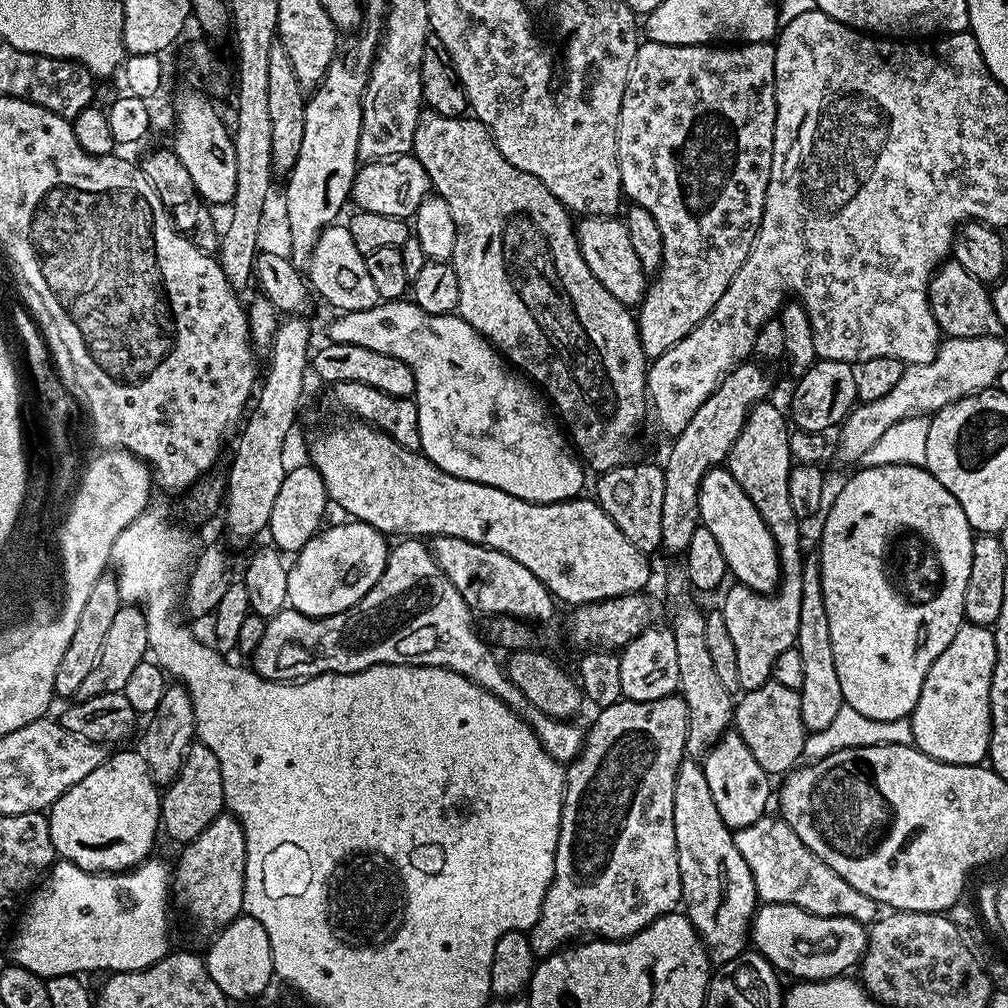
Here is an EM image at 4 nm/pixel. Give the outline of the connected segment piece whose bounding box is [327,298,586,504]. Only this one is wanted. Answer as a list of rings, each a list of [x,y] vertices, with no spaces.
[[[401,298],[387,301],[383,306],[371,308],[368,312],[346,312],[337,315],[337,317],[337,320],[332,320],[328,324],[327,339],[331,343],[366,346],[366,350],[378,350],[378,354],[390,354],[394,358],[406,362],[406,366],[414,374],[414,382],[416,383],[414,399],[416,401],[416,409],[418,410],[419,451],[430,462],[434,462],[439,468],[446,470],[446,474],[457,476],[458,478],[466,478],[470,482],[482,482],[486,486],[494,486],[514,498],[522,498],[531,504],[553,504],[563,500],[575,500],[583,493],[580,491],[584,488],[585,465],[578,459],[577,453],[574,451],[565,429],[558,423],[557,417],[555,415],[552,415],[553,417],[548,416],[549,405],[542,399],[541,393],[523,375],[513,371],[506,363],[504,357],[480,333],[474,330],[474,326],[466,323],[461,316],[458,314],[450,316],[426,314],[426,310],[422,310],[419,306],[413,304],[411,299]]]

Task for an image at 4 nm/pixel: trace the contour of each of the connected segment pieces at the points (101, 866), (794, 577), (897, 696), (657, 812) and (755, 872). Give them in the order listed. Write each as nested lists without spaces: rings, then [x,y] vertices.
[[[139,750],[116,752],[109,755],[91,774],[86,774],[82,782],[70,786],[52,803],[47,813],[50,826],[50,838],[56,847],[56,855],[61,860],[68,860],[87,872],[126,872],[135,868],[143,860],[153,855],[152,847],[156,844],[156,832],[161,831],[160,798],[162,792],[155,780],[146,758]]]
[[[772,402],[756,404],[748,411],[742,434],[738,434],[726,461],[728,472],[734,474],[738,486],[746,490],[746,498],[750,498],[758,514],[762,514],[762,522],[766,522],[780,554],[781,578],[775,592],[756,592],[753,588],[735,586],[724,596],[722,611],[726,618],[726,631],[734,641],[738,682],[744,692],[772,680],[778,654],[793,647],[798,634],[805,553],[800,552],[802,522],[790,506],[789,480],[794,461],[790,454],[789,431],[790,424],[783,411],[780,413]]]
[[[891,464],[890,466],[874,466],[873,468],[864,466],[861,469],[861,472],[854,473],[841,486],[840,493],[833,500],[831,497],[830,503],[826,508],[828,517],[825,518],[824,529],[820,532],[820,548],[818,548],[822,595],[825,598],[826,615],[830,622],[830,640],[833,642],[834,663],[835,669],[838,670],[843,703],[849,704],[854,710],[858,710],[858,714],[866,714],[866,718],[874,718],[875,720],[903,720],[911,717],[914,706],[918,702],[918,694],[922,694],[922,682],[926,678],[926,674],[930,670],[934,658],[938,658],[938,654],[942,654],[942,650],[946,650],[946,646],[950,646],[950,638],[954,638],[954,634],[958,634],[960,625],[965,623],[964,595],[966,594],[966,582],[970,582],[970,558],[974,554],[974,546],[972,545],[974,533],[970,522],[966,522],[966,514],[962,514],[962,506],[958,506],[958,498],[954,498],[954,494],[950,494],[950,490],[946,490],[946,486],[942,486],[942,482],[938,482],[938,478],[934,478],[934,474],[930,474],[927,468],[918,464]]]
[[[673,694],[658,698],[654,702],[638,702],[621,698],[609,708],[601,708],[595,713],[596,721],[586,732],[583,748],[566,768],[567,784],[564,790],[562,822],[558,830],[558,846],[554,858],[554,878],[546,890],[538,922],[530,930],[532,950],[537,957],[543,958],[559,952],[561,948],[579,941],[581,938],[599,938],[602,940],[624,940],[636,936],[646,926],[650,926],[660,916],[677,911],[682,900],[682,882],[678,870],[678,842],[674,842],[674,784],[678,766],[686,759],[686,730],[688,729],[688,711],[683,696]]]
[[[765,816],[734,833],[735,846],[754,878],[757,899],[761,903],[794,904],[819,917],[850,917],[863,925],[873,923],[880,908],[876,900],[866,897],[842,879],[830,866],[809,850],[781,817]]]

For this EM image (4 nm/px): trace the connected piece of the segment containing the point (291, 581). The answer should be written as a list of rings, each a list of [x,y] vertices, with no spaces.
[[[361,520],[325,527],[316,533],[288,568],[288,604],[307,616],[329,616],[354,606],[382,578],[388,561],[389,541],[383,532]]]

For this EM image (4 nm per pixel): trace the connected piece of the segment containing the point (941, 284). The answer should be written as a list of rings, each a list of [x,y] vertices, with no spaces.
[[[954,258],[941,264],[932,275],[932,280],[928,283],[928,305],[945,337],[973,340],[983,336],[1000,336],[1005,331],[995,313],[985,281],[974,278],[974,274],[966,274],[966,270],[962,270]]]

